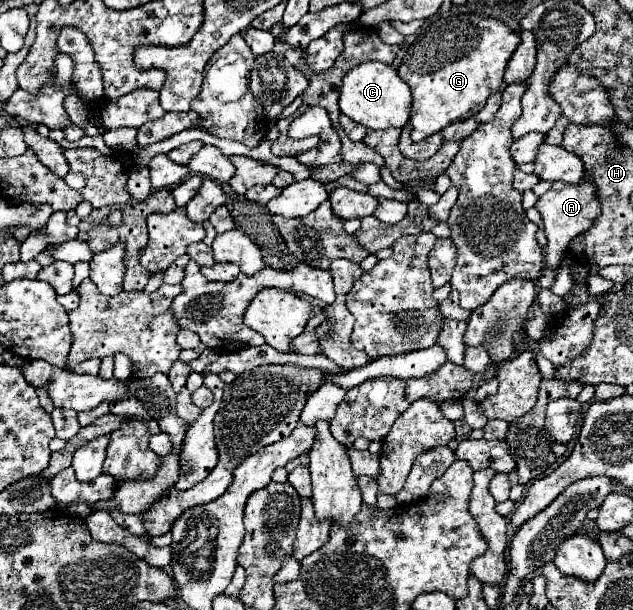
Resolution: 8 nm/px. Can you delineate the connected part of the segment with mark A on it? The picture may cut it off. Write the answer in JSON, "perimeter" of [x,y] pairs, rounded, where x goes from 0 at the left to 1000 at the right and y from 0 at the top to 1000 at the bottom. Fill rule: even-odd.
{"perimeter":[[[880,297],[880,300],[874,300],[874,307],[861,320],[852,323],[845,343],[855,349],[855,356],[861,362],[861,385],[864,385],[864,395],[867,395],[867,402],[861,405],[864,438],[855,451],[855,457],[848,457],[848,467],[855,474],[867,474],[874,467],[877,438],[883,434],[883,428],[886,428],[896,402],[902,398],[902,392],[908,392],[912,385],[927,379],[940,366],[940,359],[949,352],[949,339],[946,339],[946,330],[943,330],[943,307],[930,297],[918,297],[918,300],[908,300],[908,303]]]}

